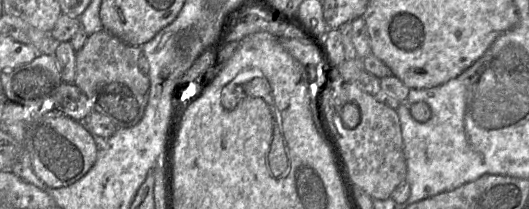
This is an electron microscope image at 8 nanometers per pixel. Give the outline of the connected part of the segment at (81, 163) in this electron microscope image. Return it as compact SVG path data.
M60 111L44 112L32 121L24 137L35 175L47 186L61 188L83 177L94 165L100 144L107 140L93 135L84 123L76 121Z

